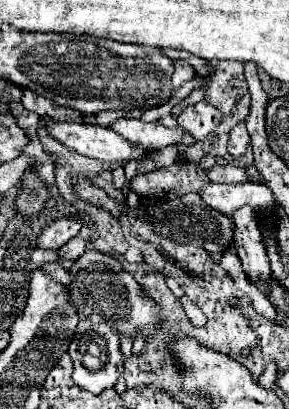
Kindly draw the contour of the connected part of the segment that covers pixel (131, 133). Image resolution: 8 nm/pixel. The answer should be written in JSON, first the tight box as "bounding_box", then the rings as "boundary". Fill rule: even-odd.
{"bounding_box":[110,117,196,149],"boundary":[[[120,117],[110,125],[110,129],[114,129],[124,139],[132,141],[132,145],[144,145],[144,149],[160,149],[170,143],[182,143],[182,145],[196,143],[196,139],[188,135],[182,127],[168,129],[162,123],[144,123],[140,119]]]}

